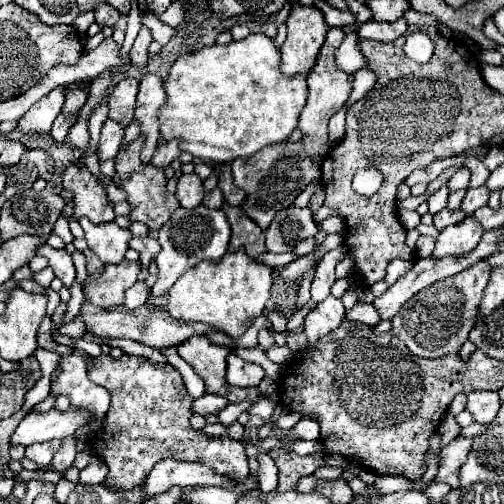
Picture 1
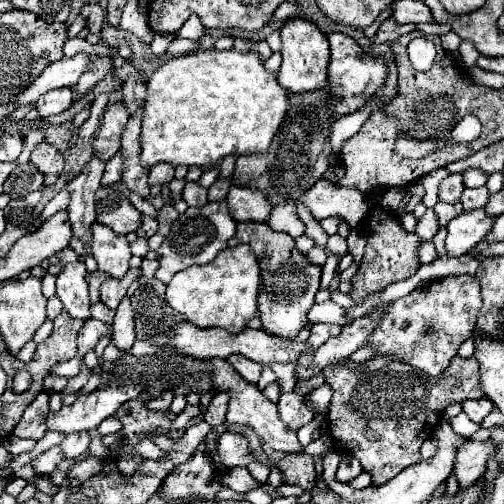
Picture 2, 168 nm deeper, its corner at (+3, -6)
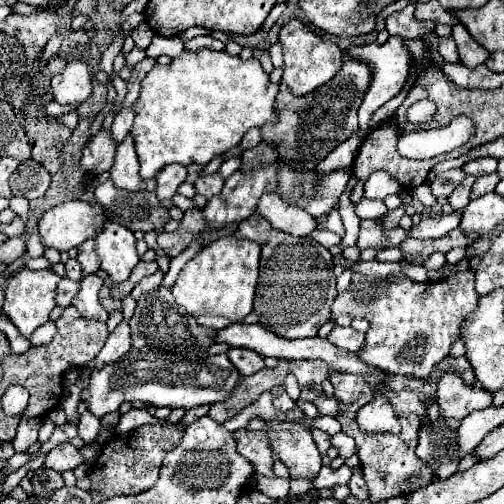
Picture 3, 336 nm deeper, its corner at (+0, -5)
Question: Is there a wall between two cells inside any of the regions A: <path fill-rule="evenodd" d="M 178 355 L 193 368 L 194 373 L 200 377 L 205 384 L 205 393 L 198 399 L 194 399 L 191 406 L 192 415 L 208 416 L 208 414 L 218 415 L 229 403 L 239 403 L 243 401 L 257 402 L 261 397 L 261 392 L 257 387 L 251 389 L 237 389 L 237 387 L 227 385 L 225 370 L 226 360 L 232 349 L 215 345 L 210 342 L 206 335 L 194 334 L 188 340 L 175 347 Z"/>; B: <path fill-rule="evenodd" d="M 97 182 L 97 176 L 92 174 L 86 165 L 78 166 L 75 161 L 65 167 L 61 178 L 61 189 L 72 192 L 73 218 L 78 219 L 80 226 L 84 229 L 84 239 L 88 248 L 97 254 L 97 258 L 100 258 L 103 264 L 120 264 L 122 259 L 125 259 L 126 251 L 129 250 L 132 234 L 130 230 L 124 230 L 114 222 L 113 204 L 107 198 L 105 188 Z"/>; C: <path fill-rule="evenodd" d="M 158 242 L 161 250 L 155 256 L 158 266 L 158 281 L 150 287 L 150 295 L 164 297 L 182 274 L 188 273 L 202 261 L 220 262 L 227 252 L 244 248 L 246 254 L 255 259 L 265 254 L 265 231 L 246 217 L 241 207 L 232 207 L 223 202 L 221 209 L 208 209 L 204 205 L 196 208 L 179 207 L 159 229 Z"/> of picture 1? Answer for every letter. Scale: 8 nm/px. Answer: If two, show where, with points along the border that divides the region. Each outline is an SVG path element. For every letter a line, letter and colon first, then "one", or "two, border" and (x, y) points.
A: two, border (205, 393), (223, 395), (229, 402)
B: two, border (78, 219), (84, 216), (93, 223), (113, 221)
C: two, border (222, 209), (230, 229), (227, 250)

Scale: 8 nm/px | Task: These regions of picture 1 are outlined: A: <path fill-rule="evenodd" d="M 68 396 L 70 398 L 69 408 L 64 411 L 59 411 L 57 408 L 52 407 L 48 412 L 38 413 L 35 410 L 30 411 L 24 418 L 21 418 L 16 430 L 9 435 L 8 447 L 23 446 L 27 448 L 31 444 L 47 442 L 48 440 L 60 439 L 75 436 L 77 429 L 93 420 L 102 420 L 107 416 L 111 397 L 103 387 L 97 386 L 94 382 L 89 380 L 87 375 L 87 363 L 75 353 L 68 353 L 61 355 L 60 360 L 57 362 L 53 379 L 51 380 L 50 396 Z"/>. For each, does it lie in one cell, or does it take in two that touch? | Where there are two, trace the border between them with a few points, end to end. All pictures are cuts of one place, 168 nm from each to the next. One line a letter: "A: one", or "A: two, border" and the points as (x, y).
A: two, border (71, 406), (82, 412), (87, 412), (93, 417)

